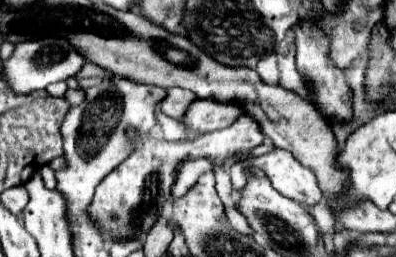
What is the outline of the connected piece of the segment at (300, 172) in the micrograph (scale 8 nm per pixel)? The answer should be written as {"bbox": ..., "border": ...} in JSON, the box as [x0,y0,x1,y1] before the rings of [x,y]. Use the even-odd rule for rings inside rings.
{"bbox":[245,148,323,206],"border":[[[273,148],[259,158],[249,158],[245,164],[263,170],[277,192],[299,202],[301,206],[317,204],[323,198],[315,174],[299,164],[295,156],[287,150]]]}

